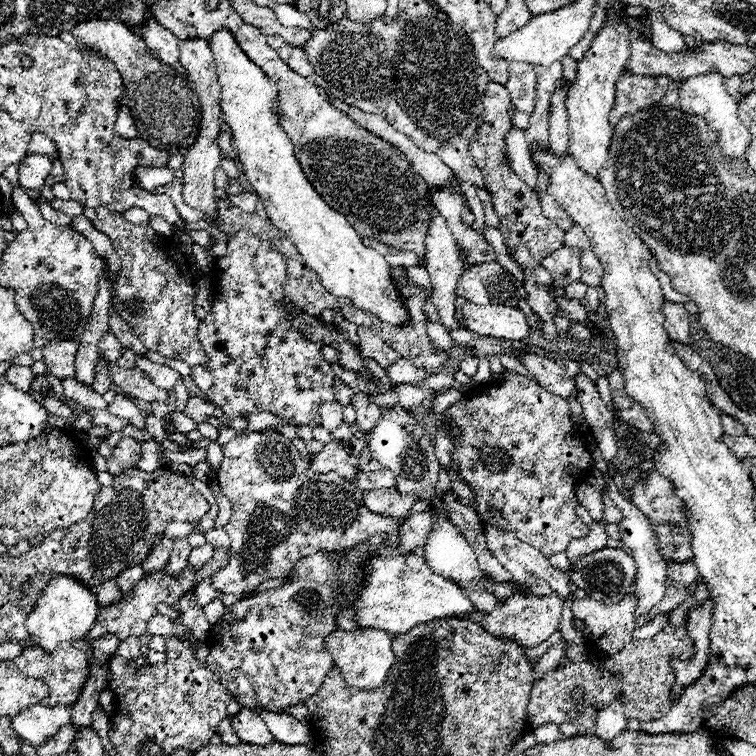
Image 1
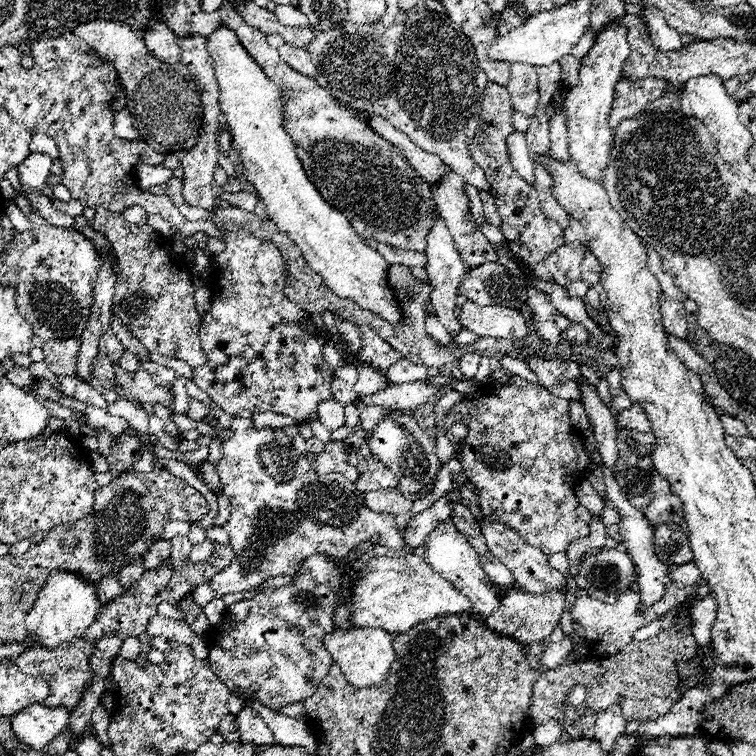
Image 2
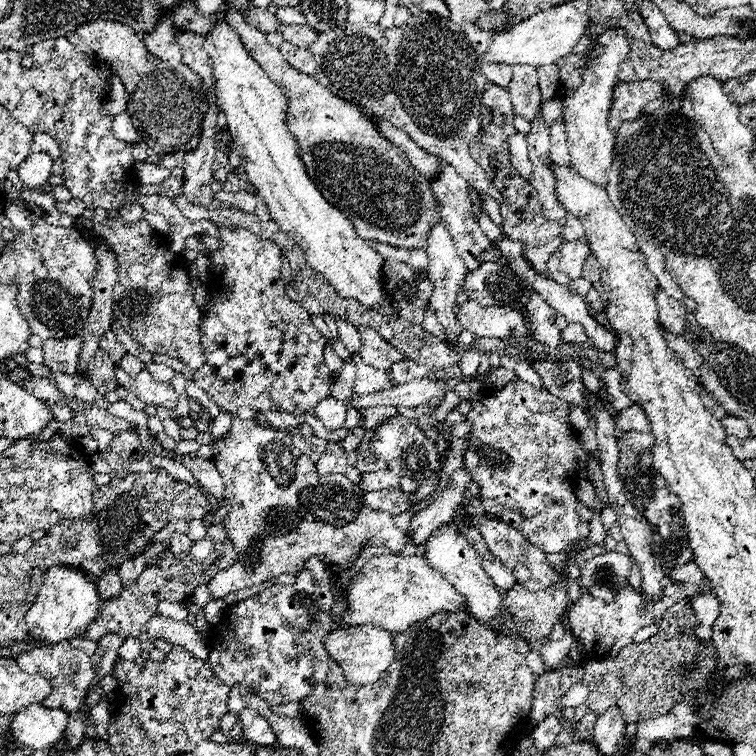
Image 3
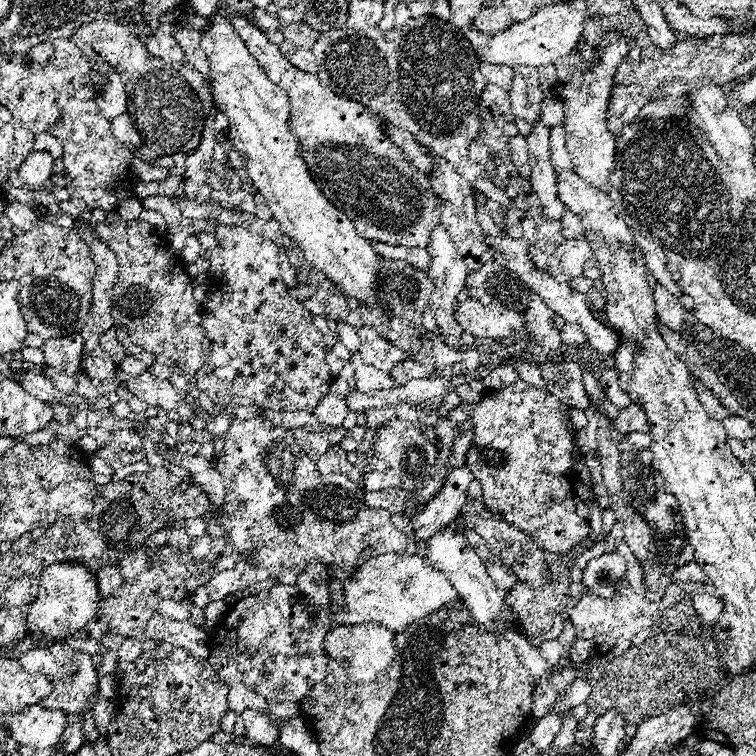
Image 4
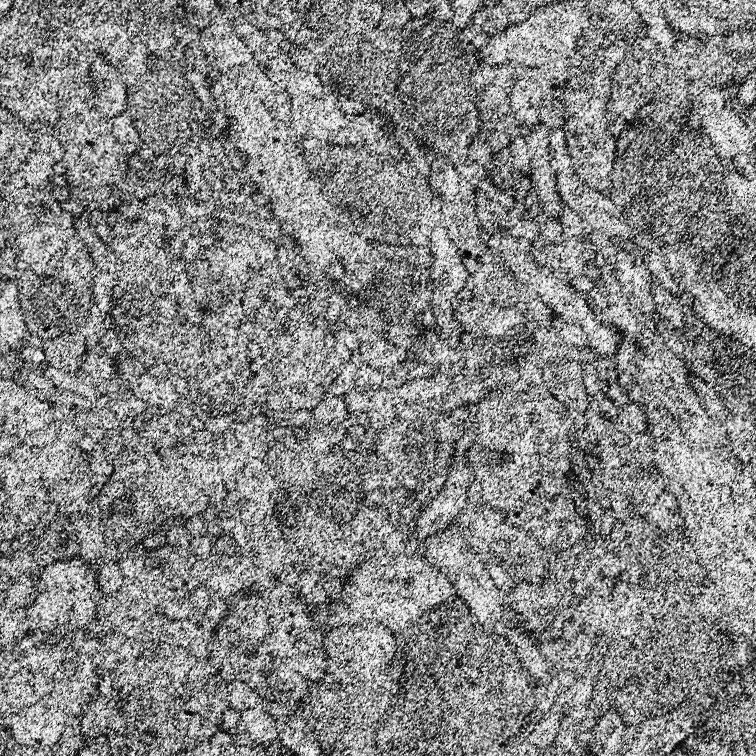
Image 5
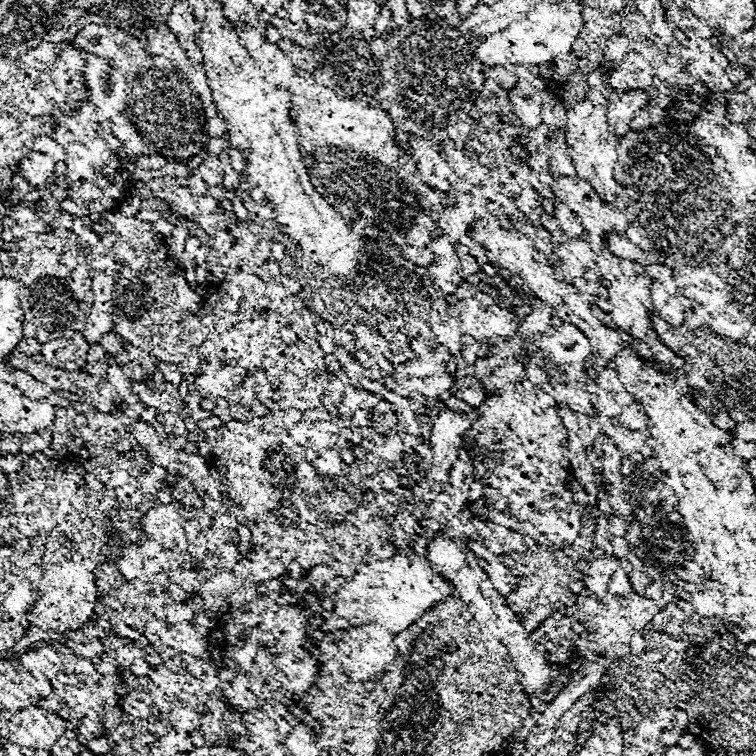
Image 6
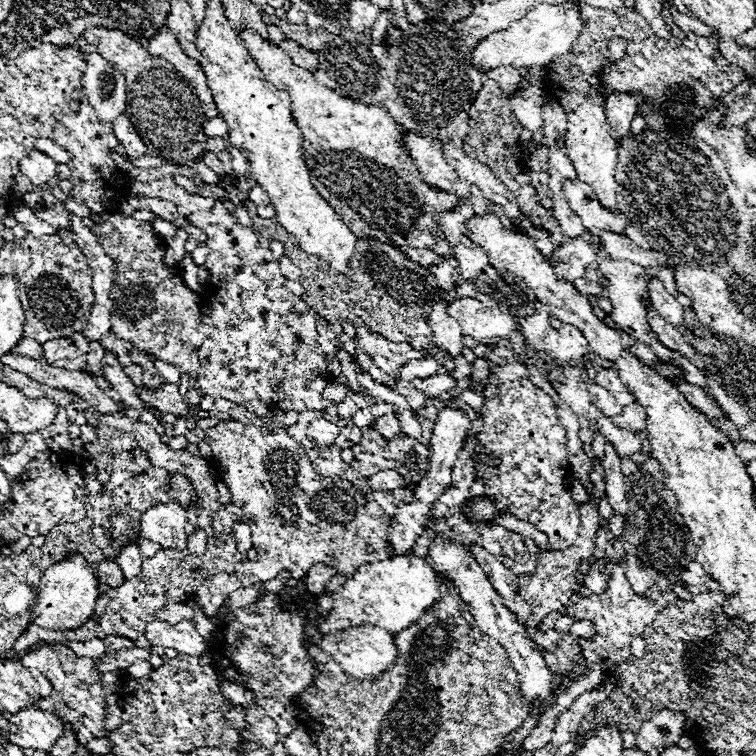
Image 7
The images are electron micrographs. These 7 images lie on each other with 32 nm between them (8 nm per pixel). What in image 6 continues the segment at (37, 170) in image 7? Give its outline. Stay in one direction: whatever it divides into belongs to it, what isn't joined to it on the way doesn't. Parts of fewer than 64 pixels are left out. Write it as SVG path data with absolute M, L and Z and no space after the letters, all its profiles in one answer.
M32 150L30 156L26 156L26 160L22 160L20 170L18 170L30 184L40 186L44 184L48 178L54 176L54 160L50 156L46 156L44 152Z

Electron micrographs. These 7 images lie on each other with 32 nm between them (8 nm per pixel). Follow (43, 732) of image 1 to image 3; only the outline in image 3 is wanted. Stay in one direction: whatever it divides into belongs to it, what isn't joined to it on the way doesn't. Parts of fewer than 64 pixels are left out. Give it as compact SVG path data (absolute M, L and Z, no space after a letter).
M30 704L22 712L10 716L12 734L30 750L44 750L52 746L68 726L68 712L62 708L46 708Z

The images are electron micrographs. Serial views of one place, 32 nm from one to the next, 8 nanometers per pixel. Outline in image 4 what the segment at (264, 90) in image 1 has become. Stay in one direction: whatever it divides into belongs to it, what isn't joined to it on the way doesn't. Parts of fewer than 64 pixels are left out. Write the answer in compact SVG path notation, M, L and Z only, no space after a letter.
M220 12L212 16L212 24L202 38L202 48L210 60L212 98L218 110L228 118L228 140L242 156L246 176L264 196L272 218L280 224L280 230L300 246L306 262L324 272L344 296L362 300L366 306L376 306L380 300L380 256L358 236L346 214L330 206L310 180L298 156L298 142L288 128L290 102L286 92L268 80L258 62L244 48L232 24Z

